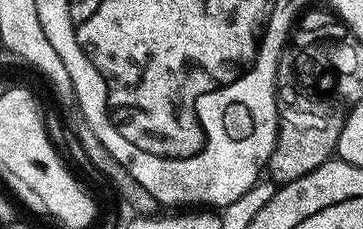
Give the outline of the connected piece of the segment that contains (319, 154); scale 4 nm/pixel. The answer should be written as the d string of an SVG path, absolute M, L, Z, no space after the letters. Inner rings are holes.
M283 103L283 109L279 111L279 132L269 164L270 178L279 185L292 183L313 173L313 169L332 158L339 145L344 118L342 110L339 112L327 109L322 114L317 111L303 112L301 109L287 109L287 103ZM297 119L303 119L303 125Z

